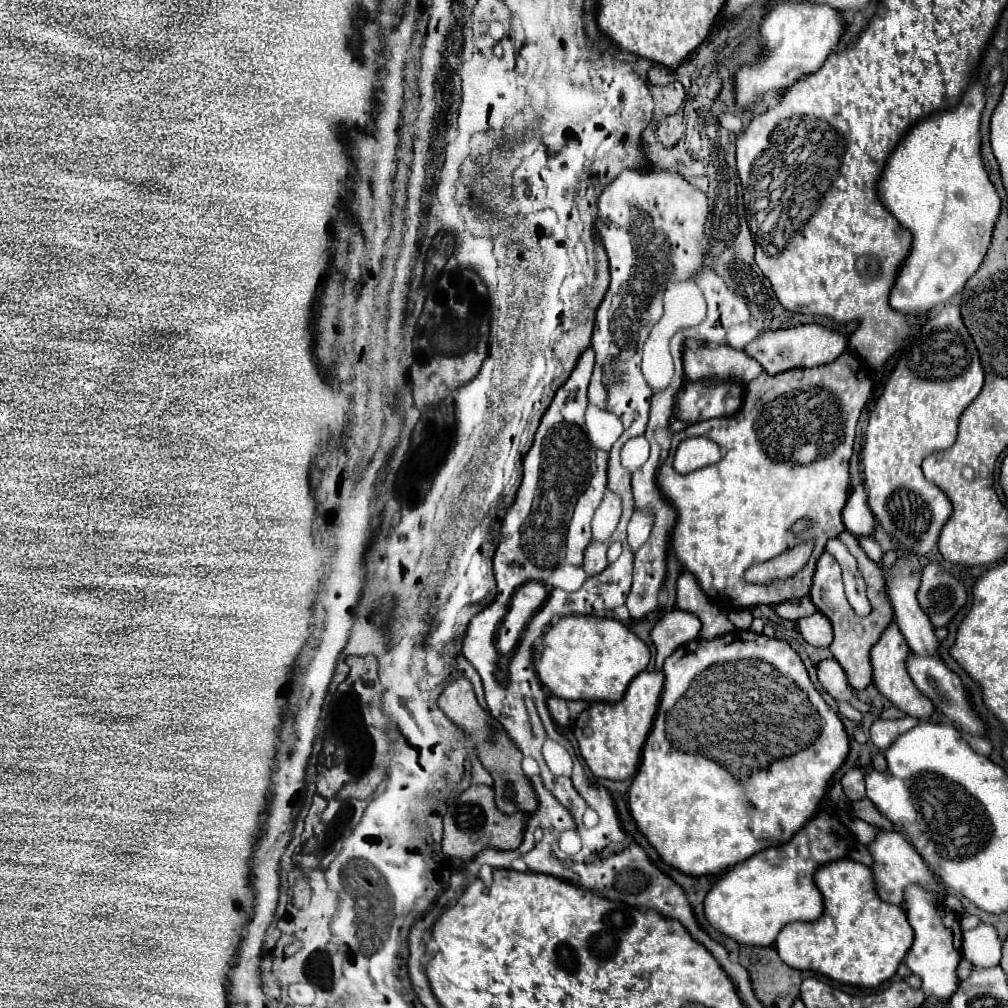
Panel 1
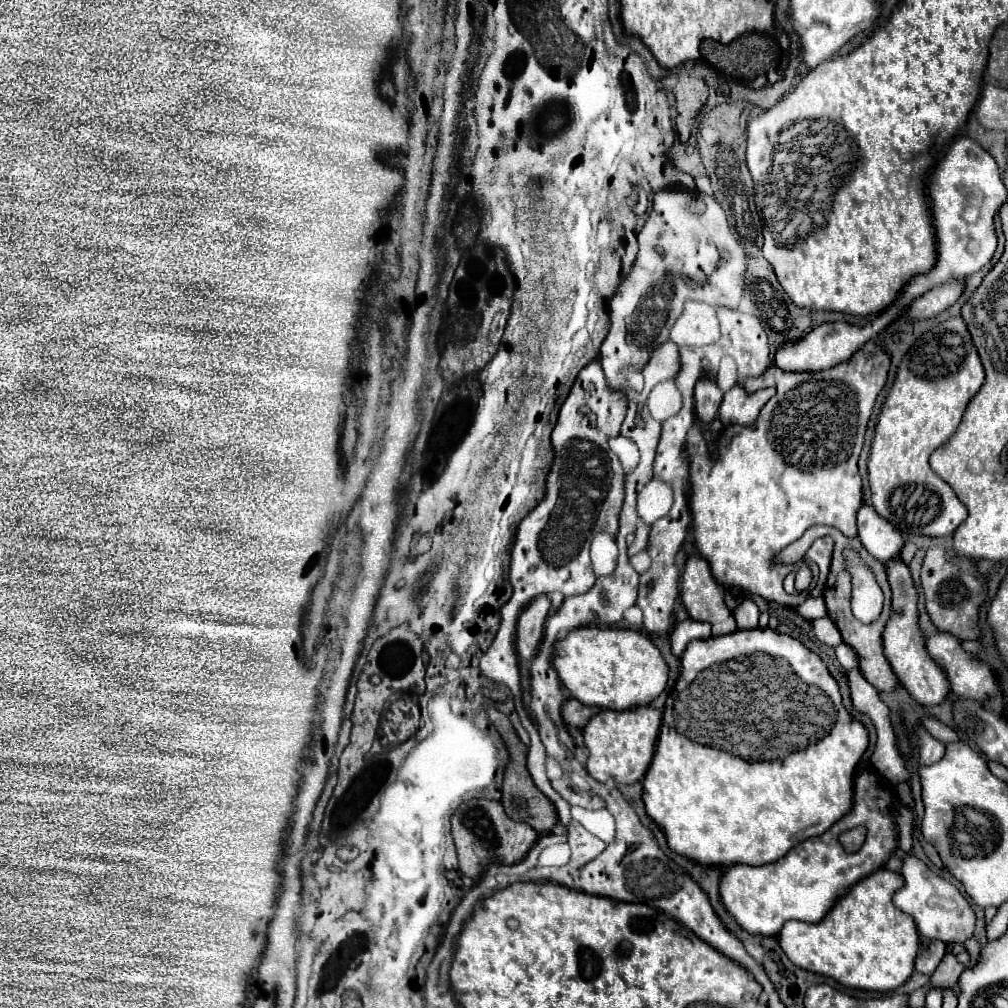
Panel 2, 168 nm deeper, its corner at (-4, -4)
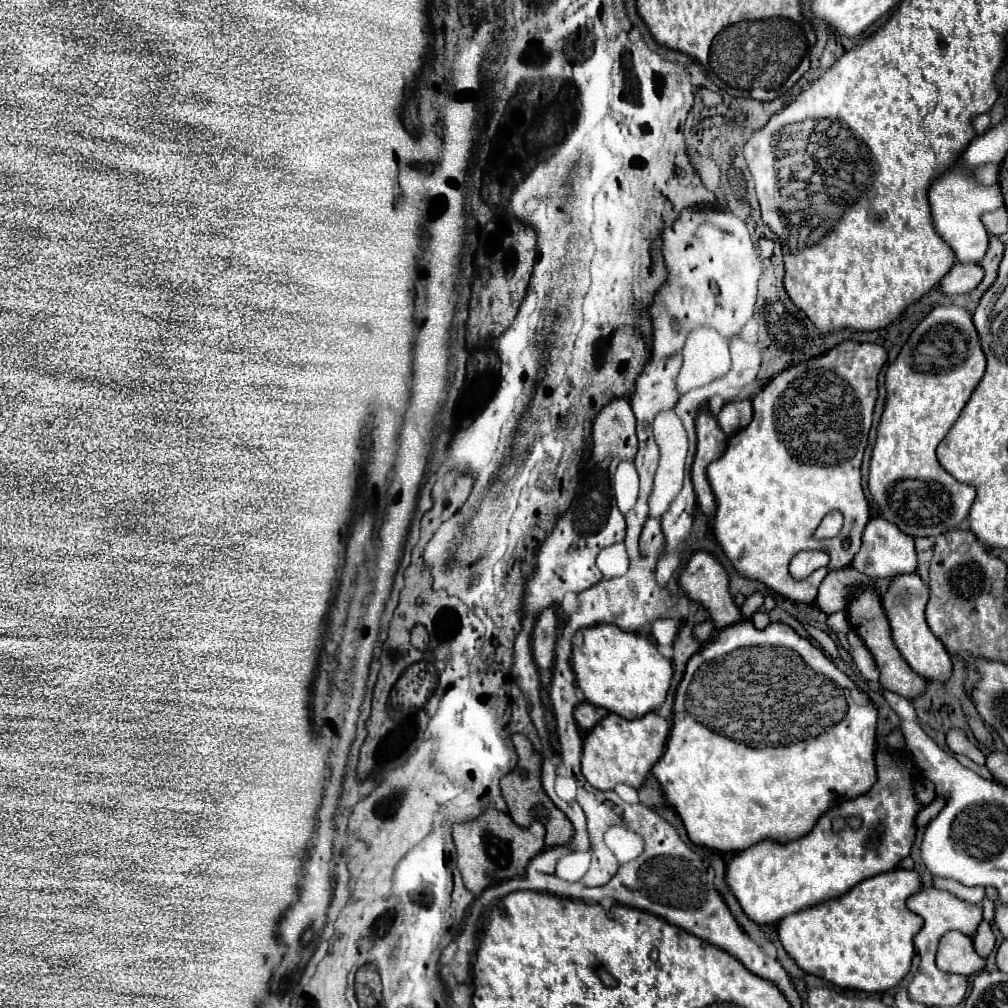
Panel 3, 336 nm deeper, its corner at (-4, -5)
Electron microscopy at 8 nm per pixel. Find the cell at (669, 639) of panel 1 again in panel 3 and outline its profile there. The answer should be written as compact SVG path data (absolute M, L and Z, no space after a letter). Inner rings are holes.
M707 620L707 622L703 622L703 624L699 624L697 628L695 628L695 636L701 640L701 642L705 642L705 640L709 640L709 638L713 638L713 634L715 634L715 624L711 622L711 620Z

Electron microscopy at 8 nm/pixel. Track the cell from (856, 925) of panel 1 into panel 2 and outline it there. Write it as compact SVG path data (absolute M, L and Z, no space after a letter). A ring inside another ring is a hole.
M877 869L849 887L819 923L797 920L785 923L777 935L783 953L787 953L791 963L831 977L845 987L865 991L897 989L913 973L919 951L919 933L913 919L891 901L901 885L899 873Z

